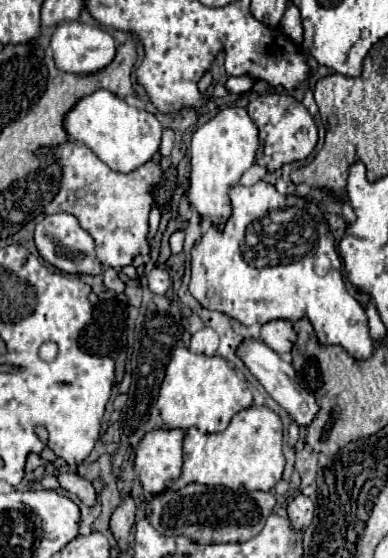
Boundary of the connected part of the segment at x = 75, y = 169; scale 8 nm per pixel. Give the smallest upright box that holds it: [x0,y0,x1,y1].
[36,142,164,268]

